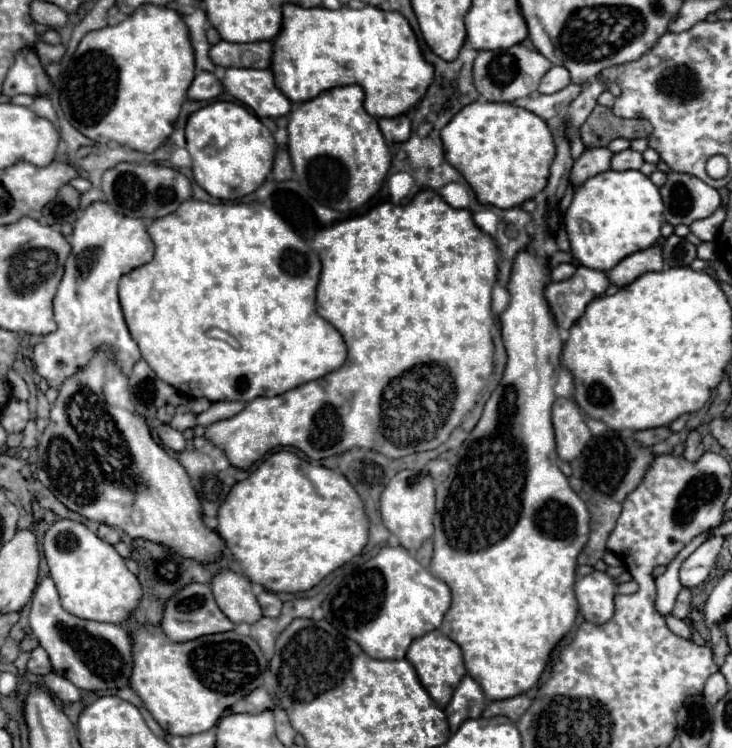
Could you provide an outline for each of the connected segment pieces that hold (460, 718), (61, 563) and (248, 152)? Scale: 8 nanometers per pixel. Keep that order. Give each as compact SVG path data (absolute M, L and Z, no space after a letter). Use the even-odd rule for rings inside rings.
M465 676L459 682L457 690L453 692L451 702L445 706L451 732L455 732L467 718L479 718L483 708L485 708L485 694L481 686L471 676Z
M57 520L43 534L43 554L57 586L61 606L71 614L95 622L123 622L141 598L137 576L125 566L115 546L101 540L77 520Z
M214 100L193 112L185 126L187 150L193 158L193 179L209 196L239 200L255 192L273 168L275 138L244 105Z

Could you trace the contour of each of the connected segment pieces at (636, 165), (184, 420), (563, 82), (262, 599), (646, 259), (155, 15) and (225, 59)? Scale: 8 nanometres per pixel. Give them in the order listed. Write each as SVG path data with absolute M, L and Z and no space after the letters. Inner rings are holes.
M623 150L623 152L617 152L613 158L611 158L611 168L613 170L639 170L643 164L643 156L635 150Z
M185 410L185 412L177 412L177 414L171 418L169 426L173 426L173 428L179 430L179 432L183 432L183 430L195 426L195 416L193 416L191 412L187 412L187 410Z
M553 66L553 68L541 78L539 92L541 92L541 94L553 94L553 92L563 90L567 84L571 84L569 70L567 70L565 66Z
M261 592L261 594L257 596L257 600L259 600L259 604L261 604L263 616L271 616L271 618L279 616L283 602L277 598L277 594L273 594L273 592Z
M651 246L647 250L629 254L615 268L611 268L607 274L609 274L609 282L617 284L621 288L621 286L631 284L641 274L653 272L653 270L661 270L661 268L663 268L661 248L659 246Z
M145 4L115 26L91 30L79 42L61 88L61 108L71 126L93 142L119 142L131 150L155 152L173 132L187 88L195 78L195 56L187 26L175 10Z
M217 42L209 50L213 64L221 68L269 68L271 64L271 42L251 42L251 44L233 44Z

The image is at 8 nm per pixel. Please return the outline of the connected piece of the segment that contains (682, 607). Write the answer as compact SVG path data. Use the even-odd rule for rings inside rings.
M681 588L679 596L677 596L677 602L675 602L675 608L673 608L673 616L675 618L685 618L691 610L691 592L689 588Z

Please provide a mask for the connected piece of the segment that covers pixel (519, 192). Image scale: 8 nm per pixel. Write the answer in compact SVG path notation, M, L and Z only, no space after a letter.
M471 102L441 130L447 162L459 170L481 204L515 208L535 198L549 178L555 140L543 118L509 102Z

